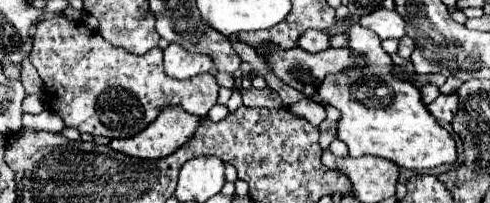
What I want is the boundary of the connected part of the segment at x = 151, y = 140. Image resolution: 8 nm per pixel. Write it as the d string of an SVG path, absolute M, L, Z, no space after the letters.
M166 108L146 130L130 138L116 138L108 146L140 160L160 160L188 142L200 120L200 116L186 114L182 108Z

